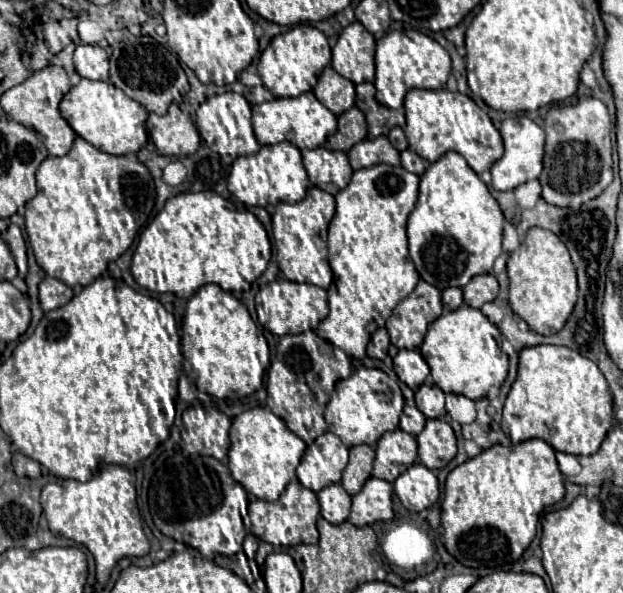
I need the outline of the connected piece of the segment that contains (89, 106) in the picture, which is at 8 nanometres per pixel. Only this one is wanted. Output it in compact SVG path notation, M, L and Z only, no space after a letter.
M83 78L75 88L65 94L59 110L61 116L69 122L69 126L77 132L77 136L81 136L101 152L115 156L135 154L147 144L145 122L149 112L109 82L93 82Z

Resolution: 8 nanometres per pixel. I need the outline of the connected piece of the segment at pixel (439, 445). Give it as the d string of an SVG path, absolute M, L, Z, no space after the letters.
M427 420L423 432L417 436L419 462L429 470L441 470L457 454L457 440L453 428L443 420Z

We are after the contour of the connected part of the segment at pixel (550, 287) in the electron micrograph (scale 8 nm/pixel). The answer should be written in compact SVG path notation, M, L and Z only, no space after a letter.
M531 228L523 244L507 260L509 304L529 328L541 336L557 334L577 302L577 274L565 244L545 228Z

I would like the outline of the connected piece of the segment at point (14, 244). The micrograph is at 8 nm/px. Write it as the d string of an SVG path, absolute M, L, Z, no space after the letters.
M11 224L7 228L7 232L3 234L3 238L15 256L15 262L19 268L19 278L25 278L27 276L27 246L25 246L21 230L15 224Z

